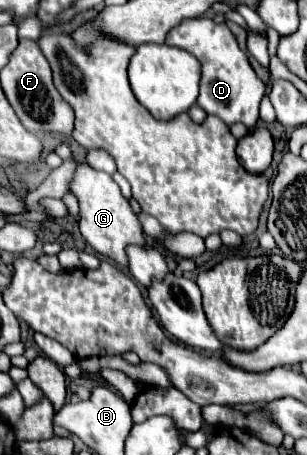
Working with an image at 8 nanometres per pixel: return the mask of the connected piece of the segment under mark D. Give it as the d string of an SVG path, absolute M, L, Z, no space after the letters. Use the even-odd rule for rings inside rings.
M184 19L170 35L166 37L166 45L184 49L192 53L202 65L200 79L200 97L198 105L208 113L220 117L226 125L244 123L252 129L258 121L258 105L264 97L264 81L258 79L254 69L248 63L246 53L238 47L234 35L226 27L226 23L214 23L212 19Z

